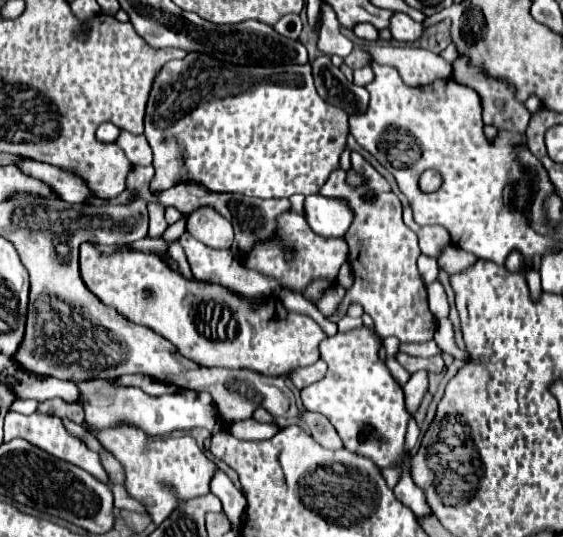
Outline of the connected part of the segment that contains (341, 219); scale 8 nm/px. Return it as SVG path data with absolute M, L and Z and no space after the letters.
M309 195L305 199L305 219L309 227L323 237L345 237L353 213L341 199L327 199L323 195Z

